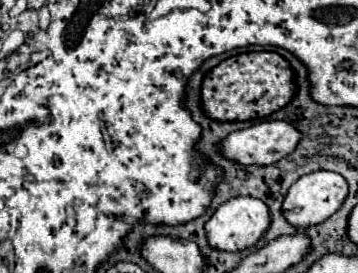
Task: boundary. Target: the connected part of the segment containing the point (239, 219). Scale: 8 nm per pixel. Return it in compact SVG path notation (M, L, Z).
M231 198L229 202L221 204L211 220L205 224L209 244L219 250L227 252L241 252L245 248L251 248L259 242L259 238L265 234L265 230L271 226L271 212L269 206L265 206L259 198Z

